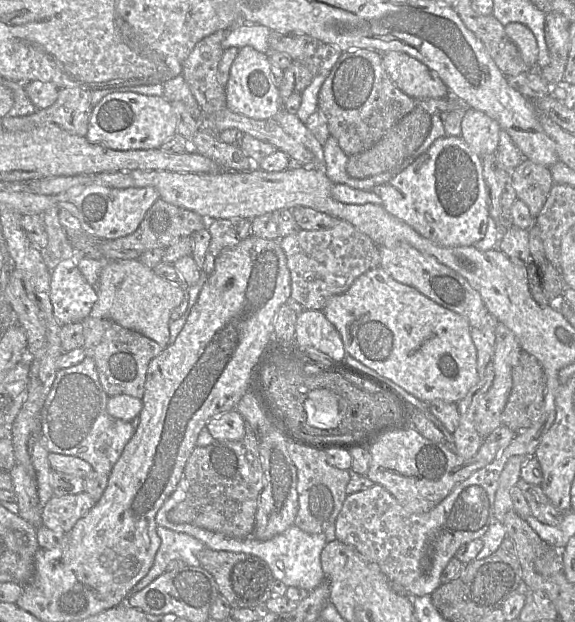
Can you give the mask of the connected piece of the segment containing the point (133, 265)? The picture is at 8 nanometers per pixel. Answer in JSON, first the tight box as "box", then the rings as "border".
{"box":[90,259,184,347],"border":[[[139,259],[106,260],[97,284],[98,299],[90,317],[112,320],[154,340],[161,347],[169,345],[170,314],[184,299],[184,292],[162,279]]]}

